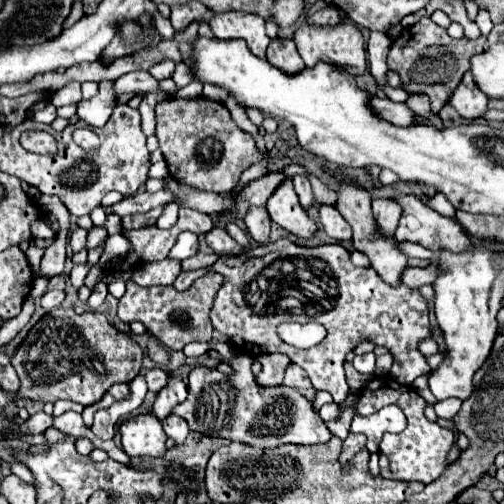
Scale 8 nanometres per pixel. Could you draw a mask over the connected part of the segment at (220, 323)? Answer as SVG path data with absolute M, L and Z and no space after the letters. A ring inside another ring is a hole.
M279 239L279 241L273 243L271 255L267 255L267 257L255 257L255 259L251 259L249 253L245 253L245 255L241 255L241 257L221 257L221 259L219 259L213 267L209 267L209 269L183 271L183 273L177 277L177 281L175 281L173 285L175 285L175 289L179 289L179 291L189 289L191 283L193 283L195 279L199 279L199 277L203 277L203 275L207 275L207 273L221 273L221 275L223 275L223 289L217 291L217 295L215 295L215 299L213 299L213 305L211 305L211 323L213 323L213 327L215 327L217 331L221 331L223 335L227 335L227 337L235 343L235 349L239 349L241 353L247 353L247 355L251 355L251 357L257 357L259 353L287 353L287 355L291 357L293 363L297 363L299 367L303 367L303 369L307 371L307 375L309 375L313 387L315 387L317 391L329 391L329 393L333 395L333 401L335 401L335 403L343 403L345 397L349 395L349 385L347 385L347 381L345 381L343 361L345 361L345 355L347 355L349 351L353 351L361 341L371 341L371 343L375 343L375 345L381 345L381 347L387 347L387 349L389 349L389 353L391 353L393 359L395 359L395 371L391 371L391 377L393 377L395 381L403 383L403 385L413 385L413 381L415 381L417 377L429 373L429 365L427 365L425 357L421 355L421 351L417 349L417 345L419 345L421 339L431 337L431 333L429 333L429 307L427 307L427 301L423 299L423 295L419 293L419 289L411 289L411 287L405 287L405 285L401 285L401 287L391 287L391 285L387 285L387 283L375 273L375 269L351 265L349 251L343 249L343 247L337 245L337 243L335 243L335 245L321 245L321 247L309 249L309 247L295 245L295 243L291 243L289 239ZM317 317L319 317L319 323L327 329L327 337L325 337L317 347L313 347L313 349L301 351L301 349L295 349L295 347L291 347L291 345L285 345L285 343L277 337L277 333L275 333L277 325L279 325L281 321L285 321L285 319L293 319L293 321L295 321L295 319L297 319L297 321L315 321Z

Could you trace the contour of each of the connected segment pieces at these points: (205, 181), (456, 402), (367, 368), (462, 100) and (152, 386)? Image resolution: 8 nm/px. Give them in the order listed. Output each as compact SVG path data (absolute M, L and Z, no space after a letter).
M205 97L195 99L169 99L159 101L157 107L157 137L163 157L167 159L169 173L179 183L201 191L227 191L239 181L245 167L263 159L253 137L235 125L229 109Z
M445 399L445 401L439 401L439 403L435 405L435 413L437 413L437 417L441 417L441 419L453 419L455 413L459 411L461 403L463 403L461 399Z
M373 353L355 355L353 367L355 367L359 373L373 373L373 369L375 369L375 355L373 355Z
M465 73L463 81L455 89L449 103L457 109L457 113L463 119L469 119L469 121L483 117L487 111L487 97L483 97L483 93L475 89L475 81L471 81L471 73Z
M149 369L145 373L145 381L147 381L147 387L149 391L157 393L165 383L167 383L167 373L163 369Z

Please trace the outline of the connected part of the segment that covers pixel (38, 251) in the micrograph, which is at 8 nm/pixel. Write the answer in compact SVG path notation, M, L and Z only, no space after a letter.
M31 245L25 255L27 255L27 261L29 261L31 269L33 269L33 271L39 271L39 261L41 261L41 257L43 257L43 249L37 247L37 245Z

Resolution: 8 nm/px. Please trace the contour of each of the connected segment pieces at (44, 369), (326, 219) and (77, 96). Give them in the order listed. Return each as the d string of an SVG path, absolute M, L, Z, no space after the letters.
M53 309L29 331L13 355L13 367L21 379L21 391L15 395L43 403L69 399L87 407L97 403L111 385L133 381L141 359L141 347L127 333L117 331L103 313L77 315L73 309Z
M323 205L319 215L321 215L321 225L331 239L351 241L351 225L343 219L343 215L339 215L339 211L335 207Z
M69 81L65 87L61 87L55 97L53 97L53 103L57 107L63 107L63 105L71 105L71 103L79 103L81 101L81 85L77 81Z

